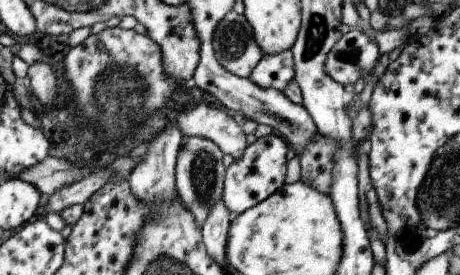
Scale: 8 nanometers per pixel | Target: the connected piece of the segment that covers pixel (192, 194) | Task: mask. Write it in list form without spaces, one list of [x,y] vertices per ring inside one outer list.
[[[184,136],[183,143],[177,155],[175,165],[175,182],[179,199],[184,201],[186,209],[192,213],[196,223],[203,226],[210,209],[221,200],[225,180],[225,167],[222,164],[223,153],[220,148],[208,138],[199,136]]]

